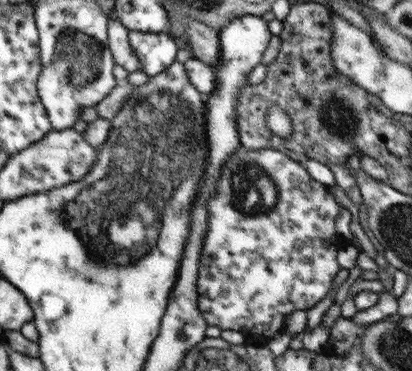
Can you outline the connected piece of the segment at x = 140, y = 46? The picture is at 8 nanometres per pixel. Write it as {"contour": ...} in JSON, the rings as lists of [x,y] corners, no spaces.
{"contour":[[[129,30],[129,42],[141,63],[142,73],[150,78],[162,73],[173,61],[176,61],[181,44],[168,34],[144,33],[142,31]]]}

